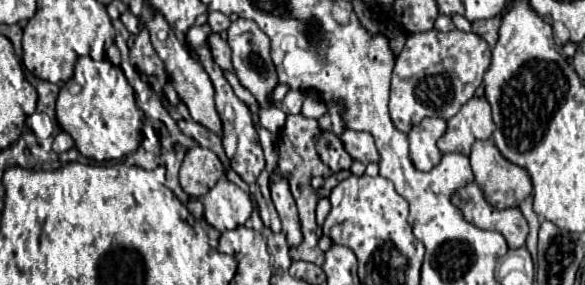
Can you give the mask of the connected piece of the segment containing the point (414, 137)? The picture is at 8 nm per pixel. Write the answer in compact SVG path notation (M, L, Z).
M424 118L418 126L408 132L410 140L410 158L418 170L432 170L436 162L440 162L442 152L436 142L446 132L446 120L442 118Z

